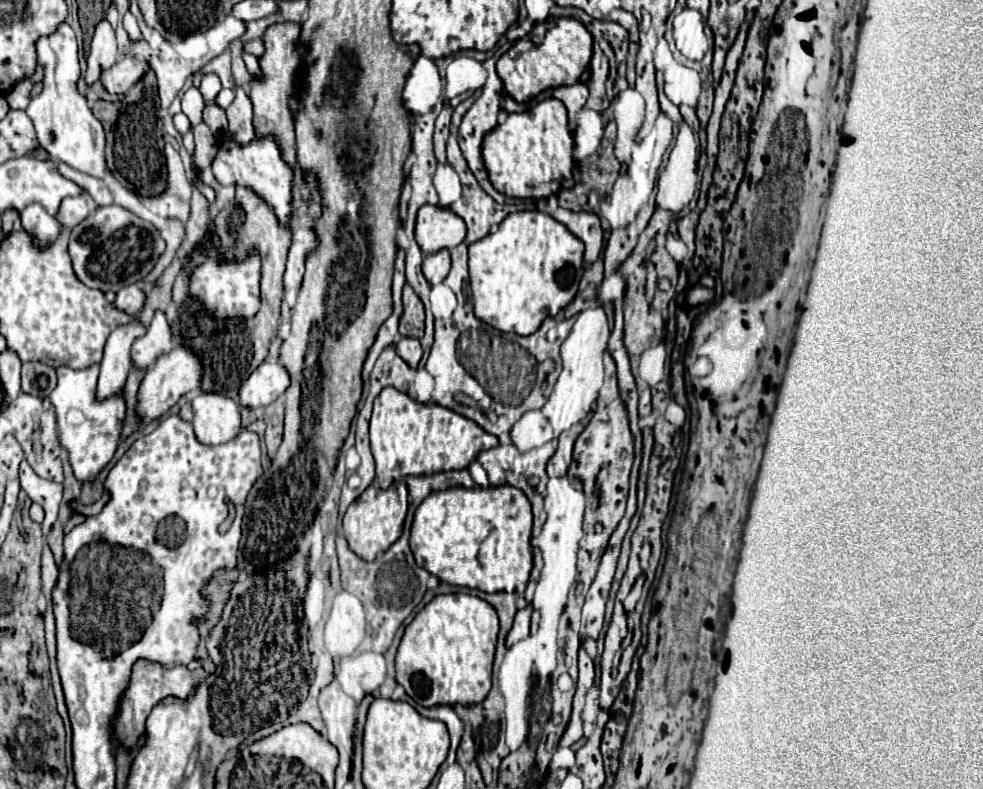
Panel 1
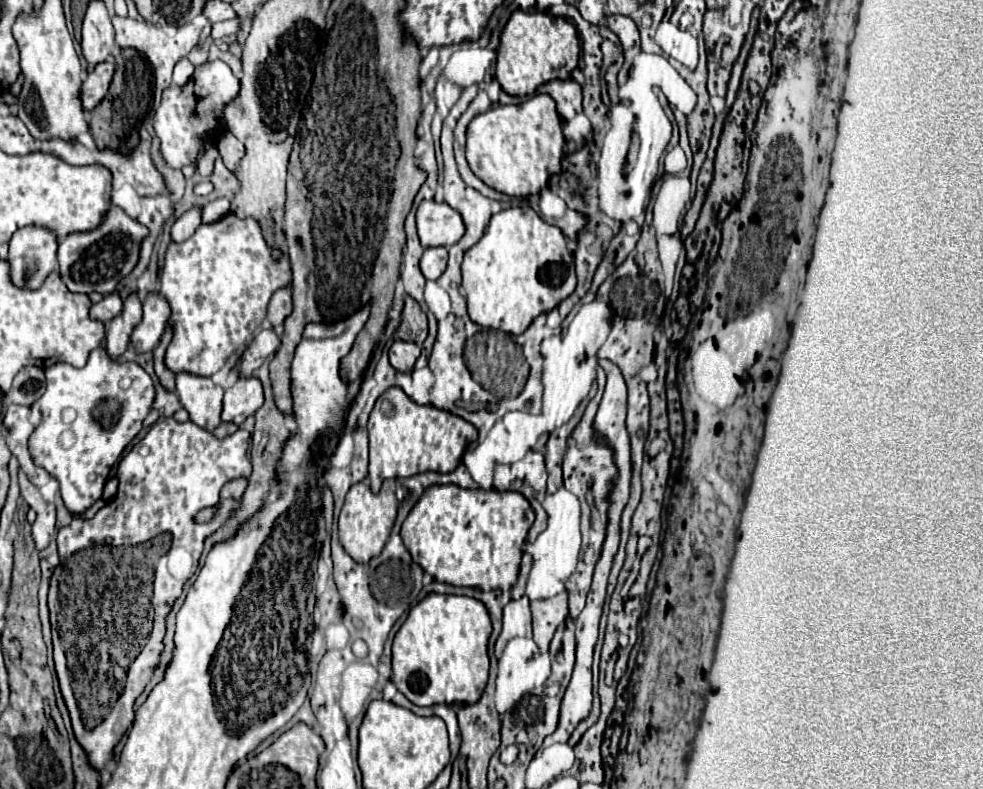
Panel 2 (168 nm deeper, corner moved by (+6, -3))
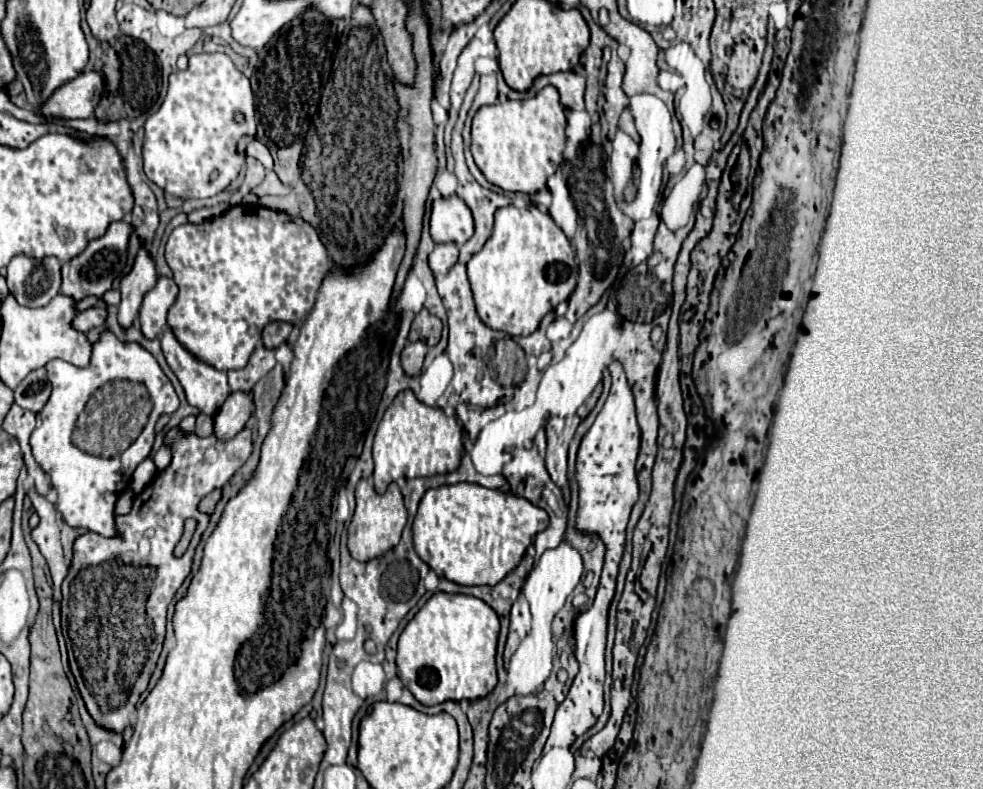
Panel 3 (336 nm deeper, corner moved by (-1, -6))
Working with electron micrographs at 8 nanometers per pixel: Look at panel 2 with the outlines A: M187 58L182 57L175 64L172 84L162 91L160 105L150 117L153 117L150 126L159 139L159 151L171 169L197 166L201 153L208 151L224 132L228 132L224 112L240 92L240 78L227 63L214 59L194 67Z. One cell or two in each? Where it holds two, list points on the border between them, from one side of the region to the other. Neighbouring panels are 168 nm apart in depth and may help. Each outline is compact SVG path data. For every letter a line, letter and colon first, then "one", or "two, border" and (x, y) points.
A: two, border (195, 67), (182, 84), (172, 84)

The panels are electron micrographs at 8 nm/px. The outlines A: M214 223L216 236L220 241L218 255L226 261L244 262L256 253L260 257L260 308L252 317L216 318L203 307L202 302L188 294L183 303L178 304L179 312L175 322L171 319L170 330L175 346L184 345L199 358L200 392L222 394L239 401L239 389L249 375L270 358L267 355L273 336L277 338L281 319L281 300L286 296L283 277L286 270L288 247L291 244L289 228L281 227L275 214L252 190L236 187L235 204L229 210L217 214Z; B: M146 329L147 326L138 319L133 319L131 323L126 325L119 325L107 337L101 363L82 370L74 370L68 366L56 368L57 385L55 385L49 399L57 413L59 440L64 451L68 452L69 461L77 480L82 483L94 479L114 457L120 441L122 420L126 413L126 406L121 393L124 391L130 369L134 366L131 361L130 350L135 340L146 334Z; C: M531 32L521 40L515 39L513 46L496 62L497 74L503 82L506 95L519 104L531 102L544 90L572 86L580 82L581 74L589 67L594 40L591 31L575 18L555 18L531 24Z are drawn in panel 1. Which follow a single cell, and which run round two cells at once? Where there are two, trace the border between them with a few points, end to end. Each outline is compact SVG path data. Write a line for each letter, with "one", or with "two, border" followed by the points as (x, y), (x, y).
A: one
B: two, border (99, 365), (95, 397), (101, 400), (120, 394)
C: one

